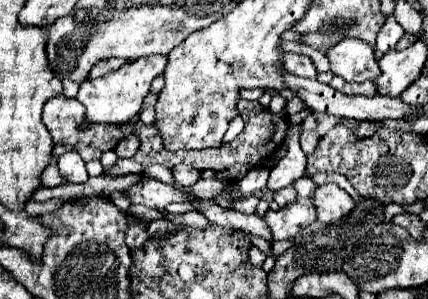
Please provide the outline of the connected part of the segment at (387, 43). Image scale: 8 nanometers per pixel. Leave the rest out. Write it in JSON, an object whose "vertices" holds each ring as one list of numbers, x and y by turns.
{"vertices":[[389,16,381,28,381,32,377,34,377,50,387,52,393,50,395,44,399,42,399,38,405,34,405,30,401,28,401,24,395,20,395,16]]}

